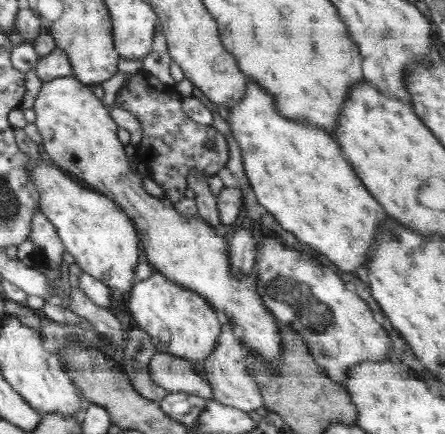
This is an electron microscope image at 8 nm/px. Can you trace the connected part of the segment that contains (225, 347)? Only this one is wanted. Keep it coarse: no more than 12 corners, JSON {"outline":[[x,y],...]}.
{"outline":[[226,321],[204,362],[212,398],[263,410],[240,333]]}

